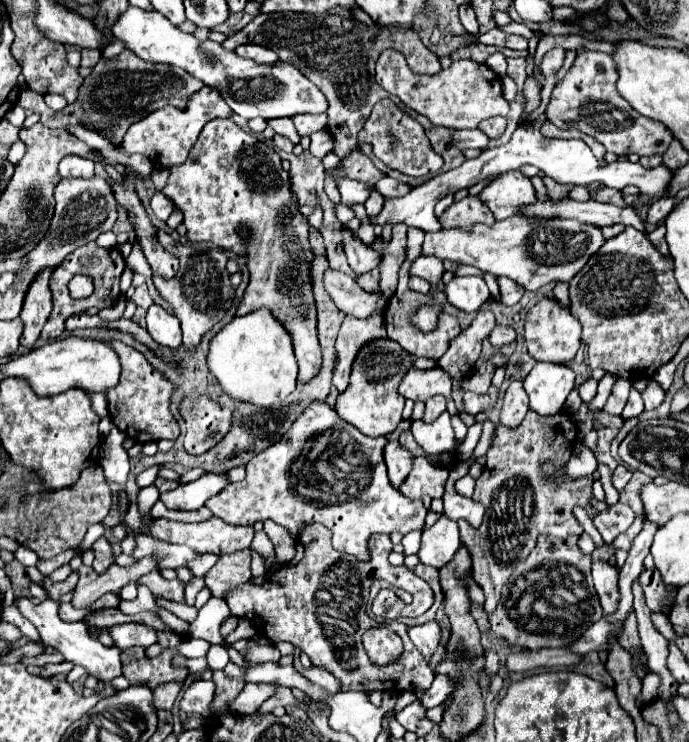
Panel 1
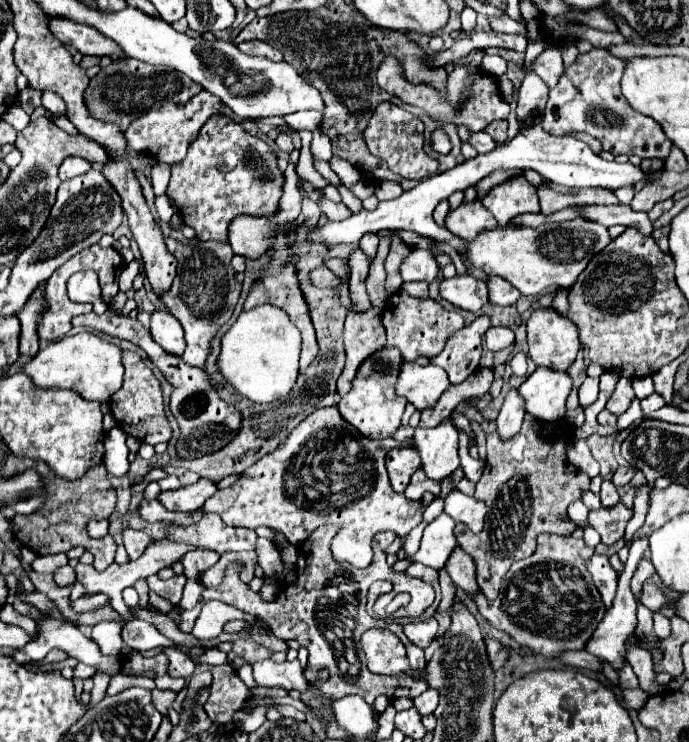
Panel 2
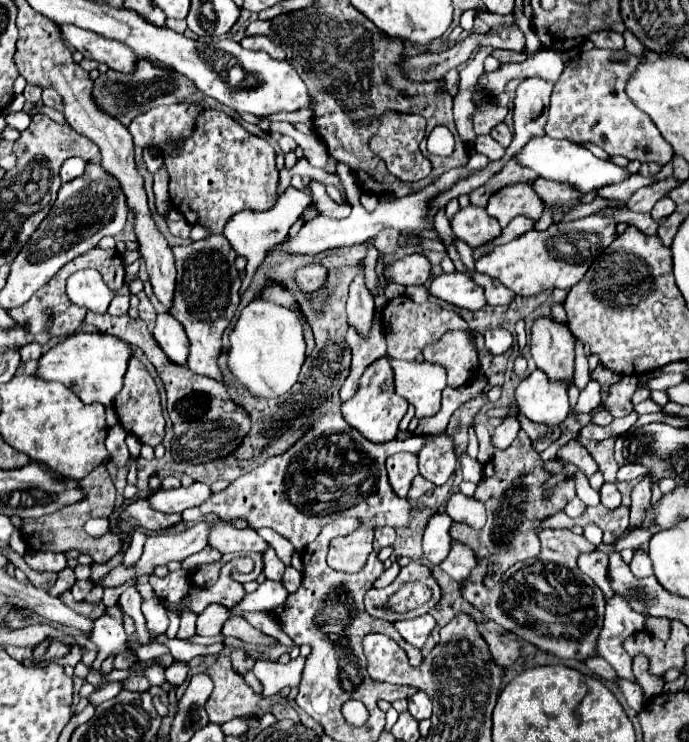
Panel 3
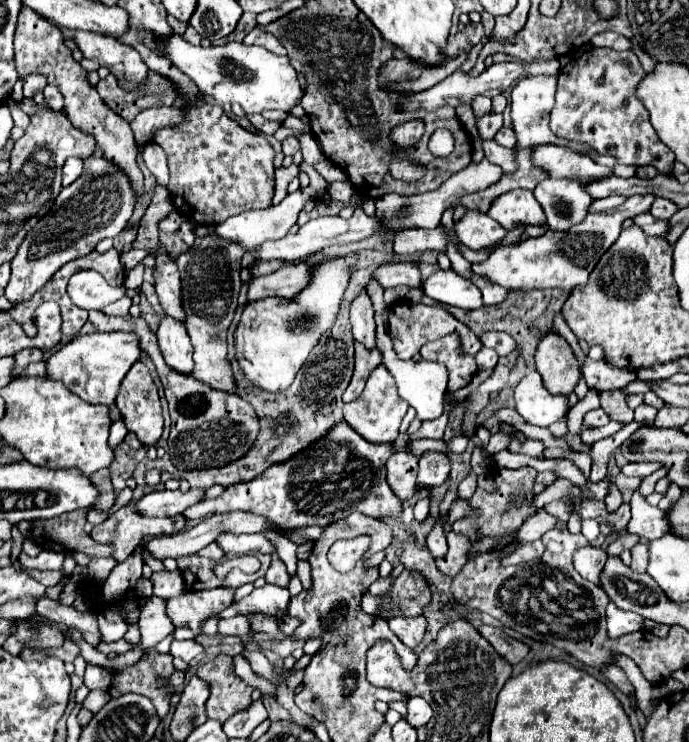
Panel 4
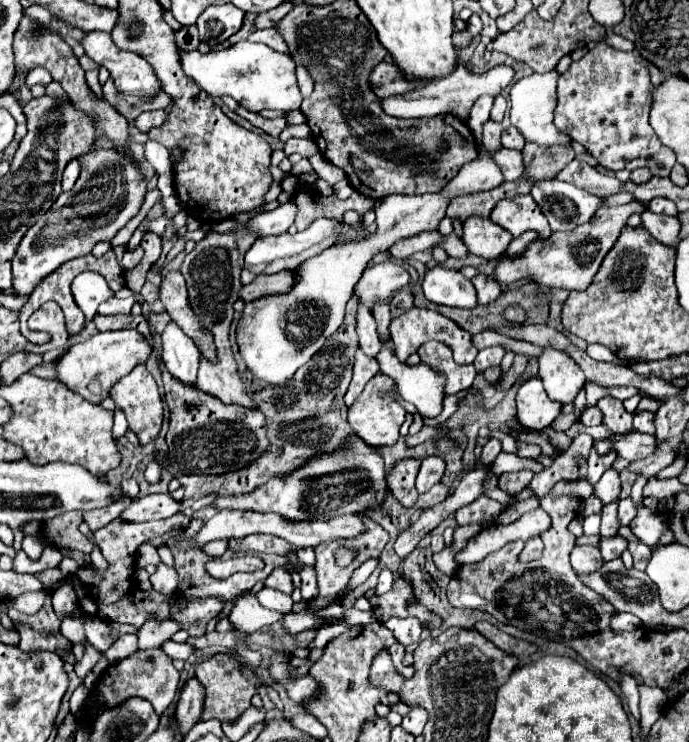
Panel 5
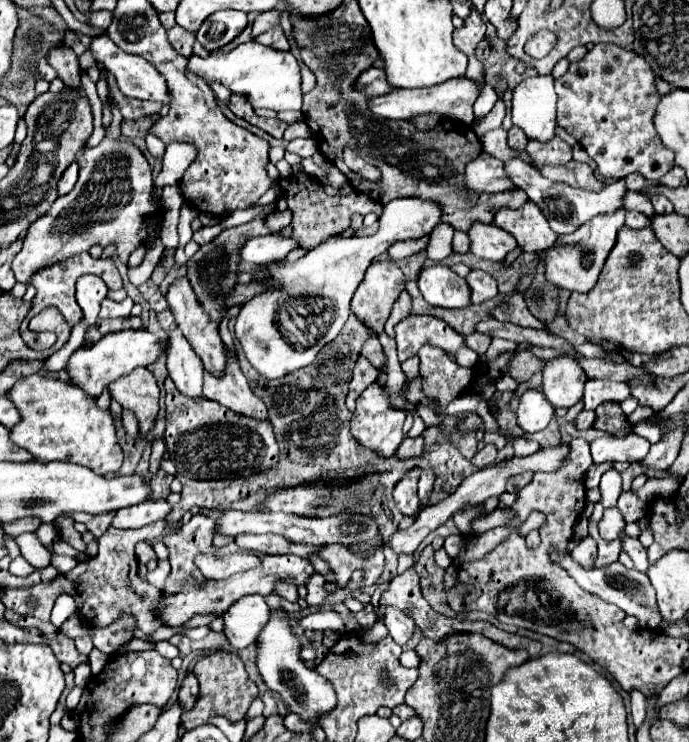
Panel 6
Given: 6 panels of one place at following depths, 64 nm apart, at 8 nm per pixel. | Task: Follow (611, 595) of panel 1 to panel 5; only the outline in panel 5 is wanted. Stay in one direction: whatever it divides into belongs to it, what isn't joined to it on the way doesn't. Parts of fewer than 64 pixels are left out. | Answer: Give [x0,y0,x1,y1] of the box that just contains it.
[570,544,602,572]

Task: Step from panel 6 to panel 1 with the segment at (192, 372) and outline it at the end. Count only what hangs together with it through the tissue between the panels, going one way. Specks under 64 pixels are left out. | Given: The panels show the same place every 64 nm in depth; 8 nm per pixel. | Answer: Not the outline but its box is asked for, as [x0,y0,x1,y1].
[146,304,182,348]

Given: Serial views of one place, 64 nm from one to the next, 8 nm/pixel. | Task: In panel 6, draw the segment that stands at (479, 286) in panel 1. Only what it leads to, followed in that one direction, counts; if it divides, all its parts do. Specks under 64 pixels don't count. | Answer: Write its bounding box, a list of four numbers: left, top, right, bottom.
[418,264,470,308]

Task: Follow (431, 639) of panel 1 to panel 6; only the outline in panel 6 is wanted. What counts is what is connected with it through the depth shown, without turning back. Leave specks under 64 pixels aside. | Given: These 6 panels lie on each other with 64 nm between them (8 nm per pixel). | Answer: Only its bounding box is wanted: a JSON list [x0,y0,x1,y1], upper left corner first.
[384,608,414,644]

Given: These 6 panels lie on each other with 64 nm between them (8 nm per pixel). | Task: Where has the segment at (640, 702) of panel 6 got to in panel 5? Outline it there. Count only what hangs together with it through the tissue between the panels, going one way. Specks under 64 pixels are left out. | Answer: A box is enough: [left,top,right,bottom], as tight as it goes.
[620,676,640,720]

